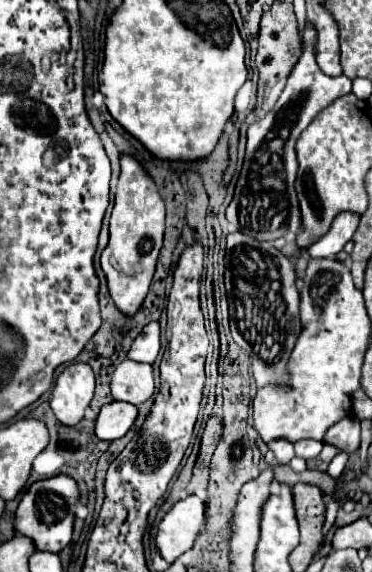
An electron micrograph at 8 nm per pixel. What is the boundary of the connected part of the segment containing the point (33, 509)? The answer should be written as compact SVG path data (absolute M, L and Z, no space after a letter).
M60 473L50 479L40 479L28 487L28 491L24 493L24 497L16 509L16 529L22 535L30 537L34 541L36 549L58 553L72 539L74 517L76 517L74 509L76 509L78 501L80 501L80 489L78 489L78 483L70 475Z

